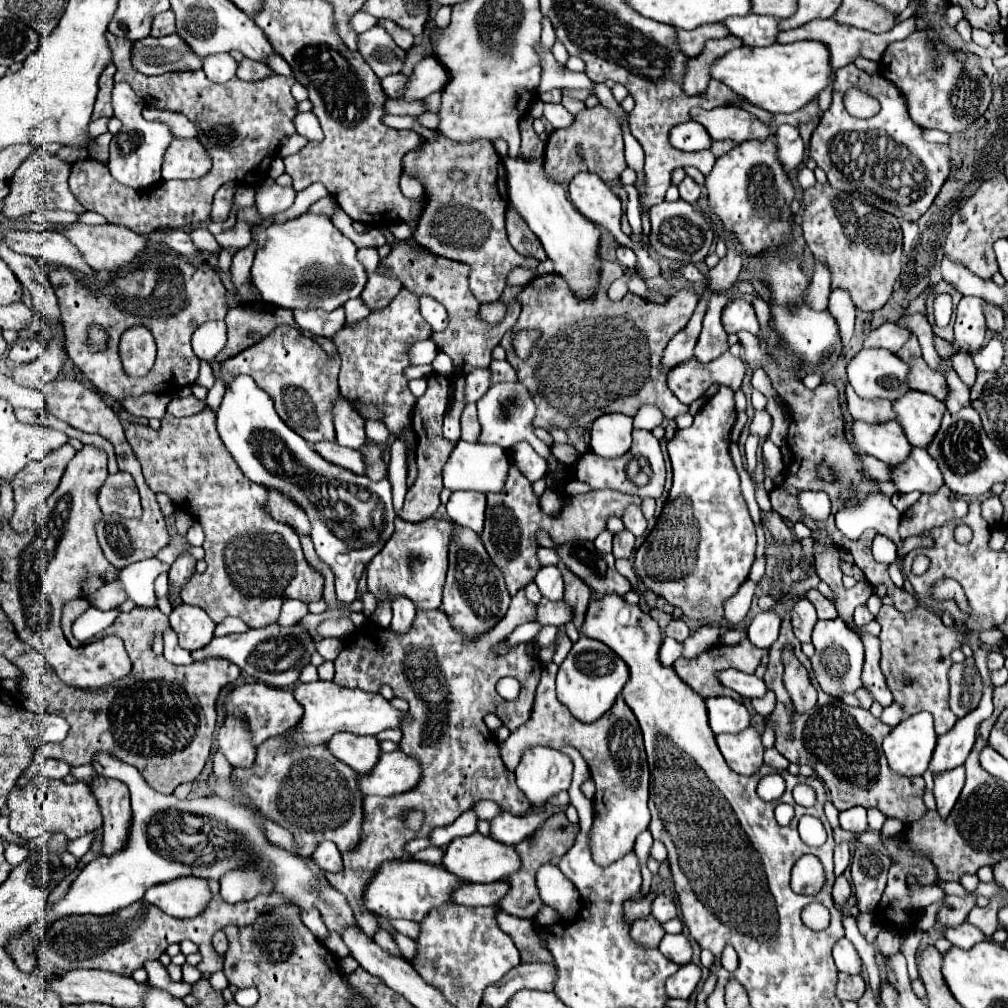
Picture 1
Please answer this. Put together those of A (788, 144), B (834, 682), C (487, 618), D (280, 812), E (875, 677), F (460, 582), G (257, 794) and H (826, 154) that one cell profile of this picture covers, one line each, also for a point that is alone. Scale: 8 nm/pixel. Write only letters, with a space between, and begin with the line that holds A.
A
B
C F
D G
E
H

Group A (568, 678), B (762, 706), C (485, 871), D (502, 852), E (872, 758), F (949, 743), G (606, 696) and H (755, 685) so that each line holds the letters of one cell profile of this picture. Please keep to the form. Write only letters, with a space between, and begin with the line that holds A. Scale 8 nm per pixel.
A G
B
C D
E
F
H

